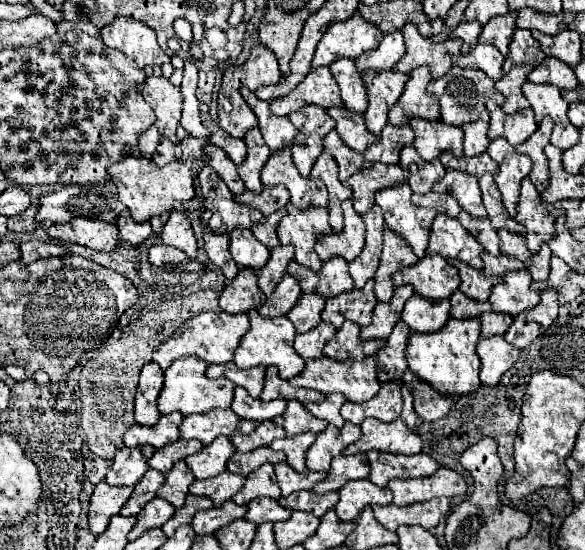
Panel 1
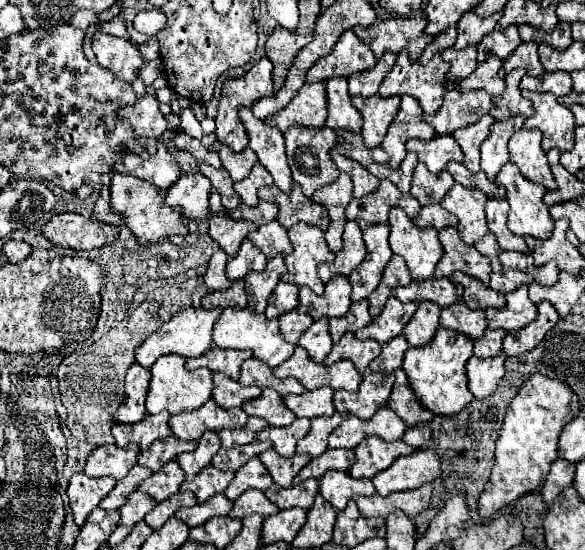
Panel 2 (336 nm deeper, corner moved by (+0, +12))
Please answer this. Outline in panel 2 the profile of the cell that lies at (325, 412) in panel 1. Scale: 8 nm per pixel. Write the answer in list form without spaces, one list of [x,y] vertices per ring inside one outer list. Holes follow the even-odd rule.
[[[317,388],[311,392],[303,392],[299,396],[283,396],[285,406],[297,418],[317,418],[317,416],[331,416],[335,412],[333,406],[333,390],[331,388]]]

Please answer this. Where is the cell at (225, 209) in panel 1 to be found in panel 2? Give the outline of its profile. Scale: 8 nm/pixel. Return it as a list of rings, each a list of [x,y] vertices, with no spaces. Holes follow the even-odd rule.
[[[211,214],[209,222],[209,236],[219,242],[225,254],[231,258],[237,256],[237,250],[247,234],[255,230],[255,224],[247,224],[245,220],[231,220],[229,214]]]

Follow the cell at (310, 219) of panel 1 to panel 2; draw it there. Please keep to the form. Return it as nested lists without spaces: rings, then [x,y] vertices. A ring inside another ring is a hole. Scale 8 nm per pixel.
[[[297,224],[289,230],[289,240],[293,244],[293,254],[285,258],[287,272],[281,280],[293,282],[297,286],[307,286],[315,294],[323,294],[323,284],[317,276],[319,264],[331,264],[335,260],[335,254],[327,248],[327,242],[323,238],[323,230],[315,228],[311,224]]]

